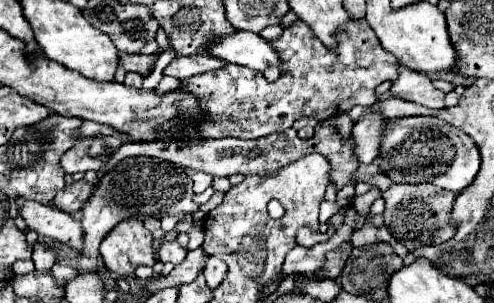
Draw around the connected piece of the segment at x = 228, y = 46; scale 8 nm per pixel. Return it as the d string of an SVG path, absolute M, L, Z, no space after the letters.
M237 31L231 37L219 39L209 47L209 53L227 63L243 65L253 71L277 67L281 73L285 73L285 63L281 63L281 57L277 51L273 51L273 45L261 35L253 35L249 31Z

